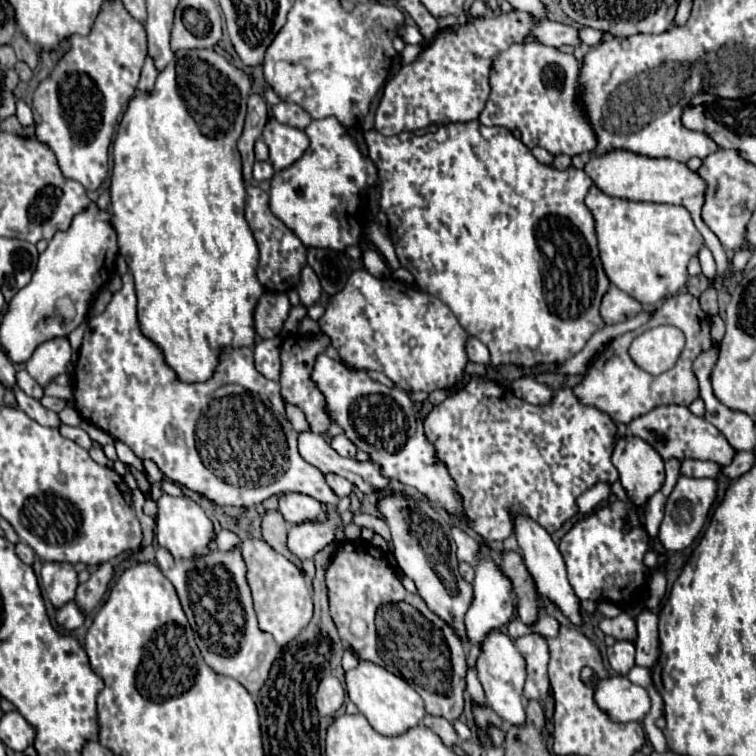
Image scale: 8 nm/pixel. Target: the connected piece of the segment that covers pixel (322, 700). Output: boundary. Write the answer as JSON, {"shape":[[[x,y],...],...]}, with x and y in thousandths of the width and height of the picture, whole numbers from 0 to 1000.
{"shape":[[[430,894],[422,902],[419,918],[417,918],[417,937],[425,947],[440,947],[456,926],[454,905],[443,894]]]}

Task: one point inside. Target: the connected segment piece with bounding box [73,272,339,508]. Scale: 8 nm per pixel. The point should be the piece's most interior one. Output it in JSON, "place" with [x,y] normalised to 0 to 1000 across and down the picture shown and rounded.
{"place":[163,509]}

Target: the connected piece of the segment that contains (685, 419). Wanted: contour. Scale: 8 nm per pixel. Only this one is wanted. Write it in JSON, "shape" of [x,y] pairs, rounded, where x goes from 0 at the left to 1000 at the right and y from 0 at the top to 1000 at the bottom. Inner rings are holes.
{"shape":[[[896,534],[869,537],[869,540],[858,542],[856,548],[837,553],[832,558],[832,571],[835,571],[835,577],[843,577],[843,579],[853,582],[856,587],[861,587],[877,608],[888,608],[888,606],[893,606],[898,611],[940,608],[948,614],[959,614],[972,601],[972,595],[964,590],[959,577],[943,561],[938,561],[933,553],[919,550],[909,537],[896,537]]]}

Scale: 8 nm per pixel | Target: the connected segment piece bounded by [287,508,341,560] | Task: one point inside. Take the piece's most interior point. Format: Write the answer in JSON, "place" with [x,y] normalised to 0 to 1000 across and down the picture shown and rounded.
{"place":[402,714]}

